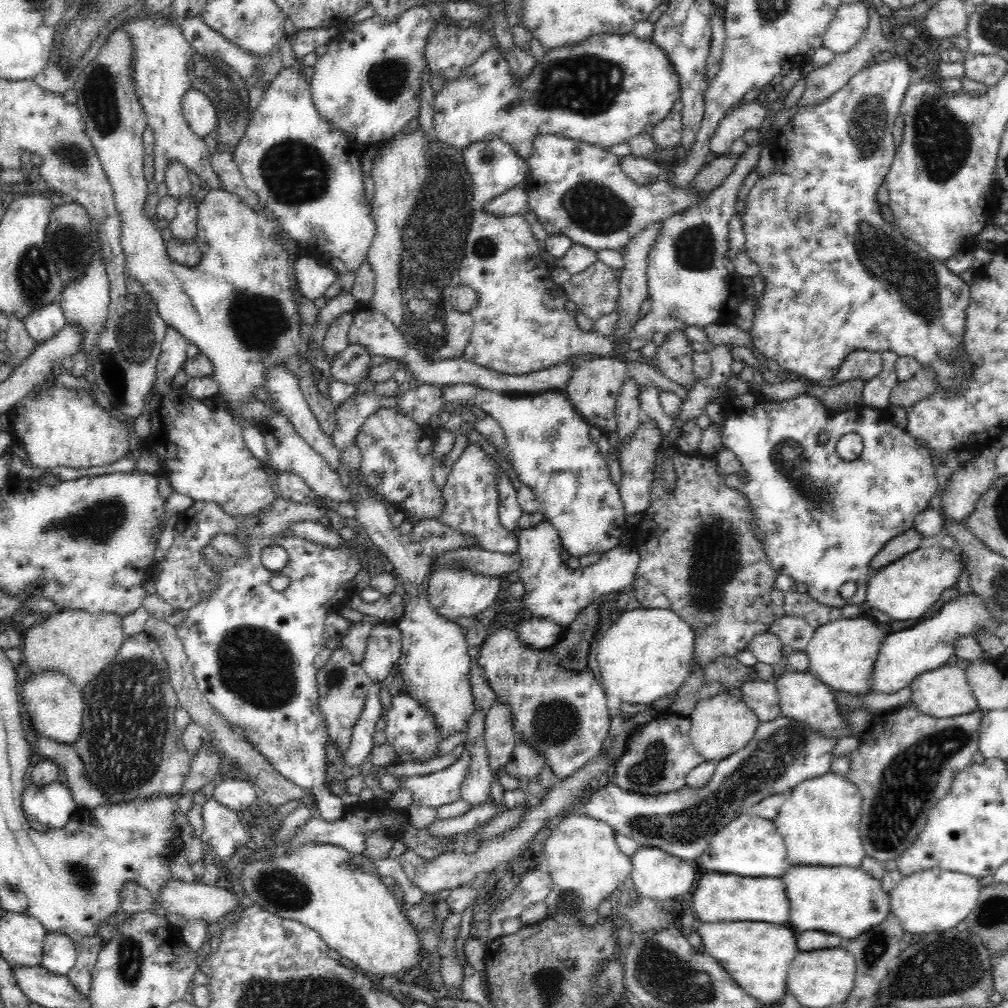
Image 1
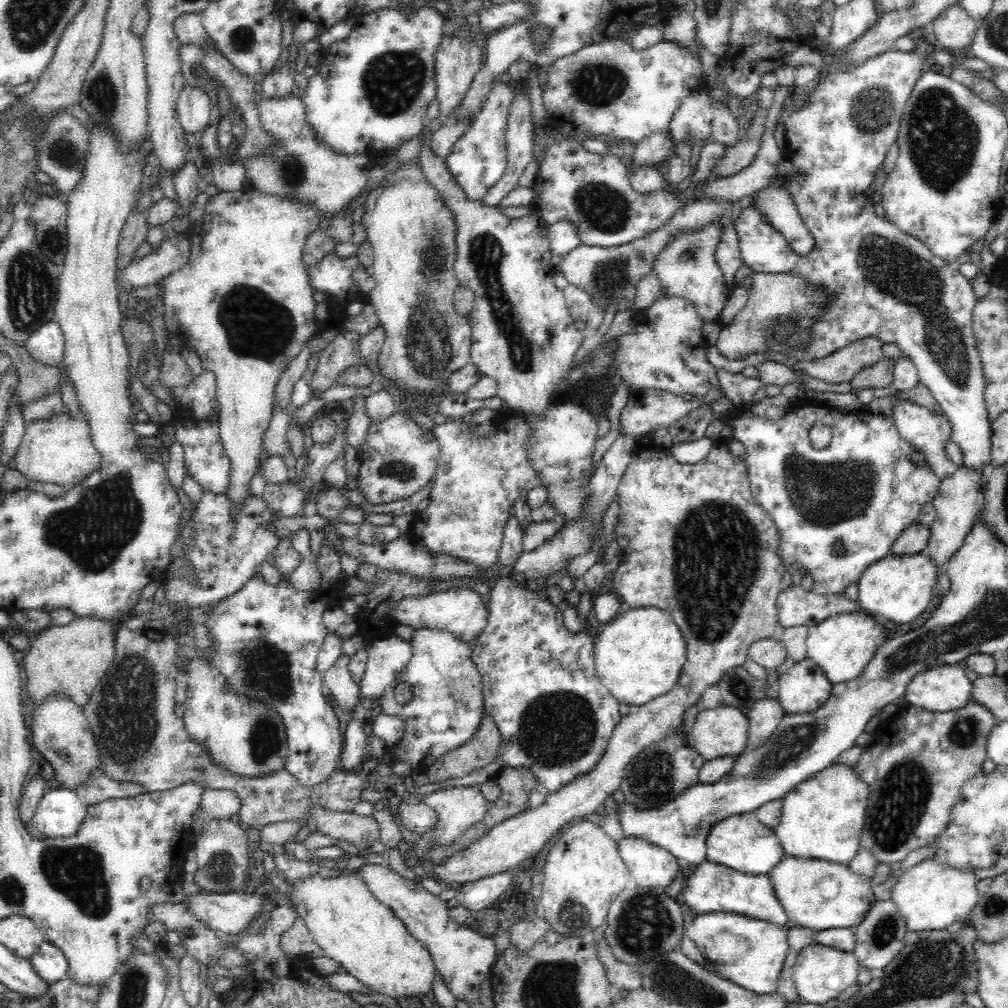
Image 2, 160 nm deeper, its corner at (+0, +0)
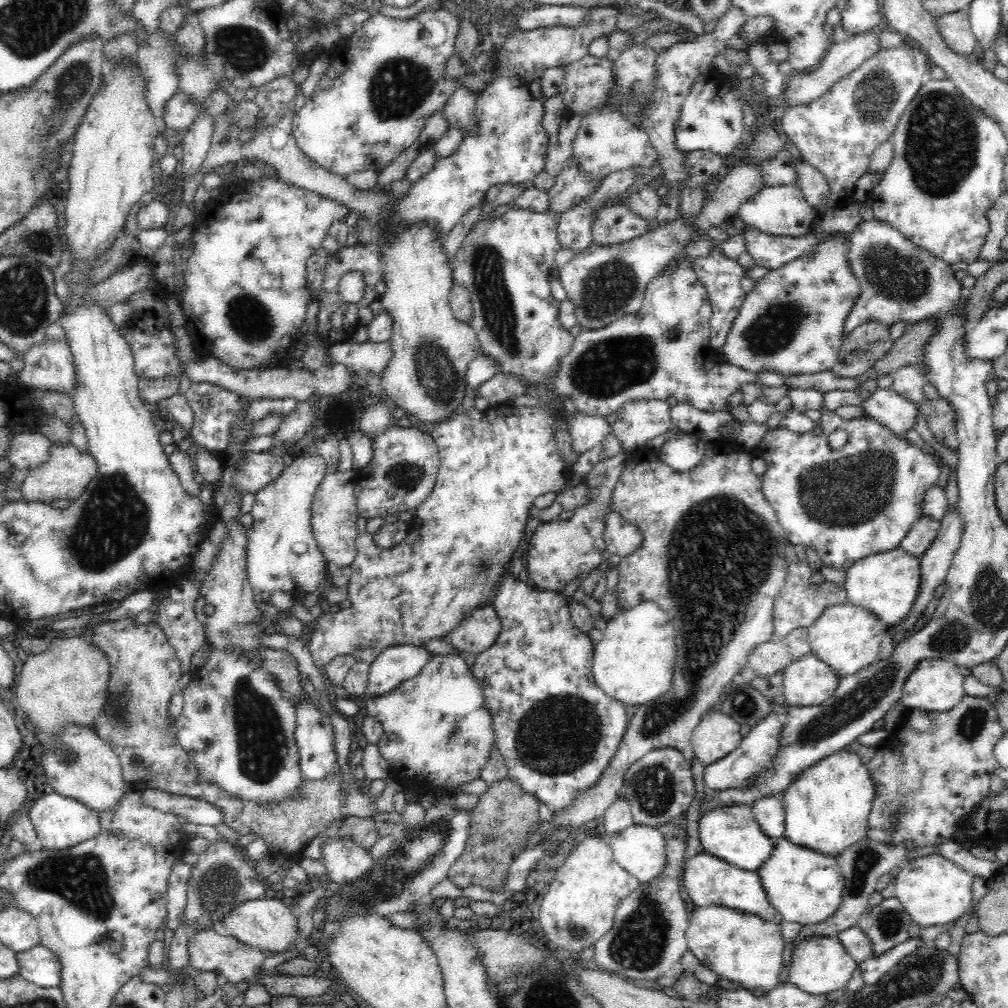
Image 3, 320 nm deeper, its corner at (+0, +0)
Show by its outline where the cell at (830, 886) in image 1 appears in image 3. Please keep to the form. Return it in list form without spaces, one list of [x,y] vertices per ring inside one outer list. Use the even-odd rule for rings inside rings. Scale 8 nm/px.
[[[786,837],[774,840],[770,856],[760,864],[756,873],[760,877],[766,899],[788,922],[816,924],[832,916],[842,902],[844,877],[835,857],[817,850],[792,844]]]

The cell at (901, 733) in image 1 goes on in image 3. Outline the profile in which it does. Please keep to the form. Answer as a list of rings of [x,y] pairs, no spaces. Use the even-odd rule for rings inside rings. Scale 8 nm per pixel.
[[[965,694],[956,706],[944,712],[928,712],[920,709],[909,709],[899,722],[894,731],[888,732],[886,740],[876,748],[874,758],[867,764],[873,781],[875,782],[876,798],[869,814],[867,837],[872,840],[880,841],[882,844],[899,844],[906,848],[916,848],[916,846],[940,845],[953,839],[955,832],[963,820],[971,815],[978,804],[987,797],[990,790],[992,775],[999,767],[998,759],[994,754],[994,747],[1001,738],[1004,738],[1005,730],[999,721],[998,711],[994,704],[987,697],[975,697]]]

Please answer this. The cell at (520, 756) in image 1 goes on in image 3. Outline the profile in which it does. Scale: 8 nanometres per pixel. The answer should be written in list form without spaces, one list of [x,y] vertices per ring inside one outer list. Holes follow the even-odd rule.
[[[510,778],[489,785],[487,792],[479,798],[480,801],[470,812],[465,848],[450,867],[447,878],[460,888],[473,884],[493,892],[504,892],[510,865],[528,846],[529,836],[540,828],[540,803]]]

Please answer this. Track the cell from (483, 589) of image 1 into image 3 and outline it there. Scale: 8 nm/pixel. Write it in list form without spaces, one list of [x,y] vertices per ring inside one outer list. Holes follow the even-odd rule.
[[[491,603],[473,610],[445,640],[461,653],[480,655],[486,652],[501,631],[500,617]]]

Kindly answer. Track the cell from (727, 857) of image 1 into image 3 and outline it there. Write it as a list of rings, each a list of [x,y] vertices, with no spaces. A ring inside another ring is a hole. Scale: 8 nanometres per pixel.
[[[721,805],[702,810],[698,821],[699,840],[704,853],[712,854],[742,870],[756,871],[770,856],[774,840],[762,833],[751,811],[751,805]]]

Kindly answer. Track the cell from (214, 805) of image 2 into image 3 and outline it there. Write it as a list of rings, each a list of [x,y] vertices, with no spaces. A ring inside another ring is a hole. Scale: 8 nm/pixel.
[[[148,789],[143,790],[141,796],[144,803],[162,813],[172,813],[178,817],[184,817],[184,822],[192,824],[208,824],[208,826],[218,826],[222,823],[222,813],[212,804],[204,800],[197,800],[179,794],[170,794],[164,790]]]

